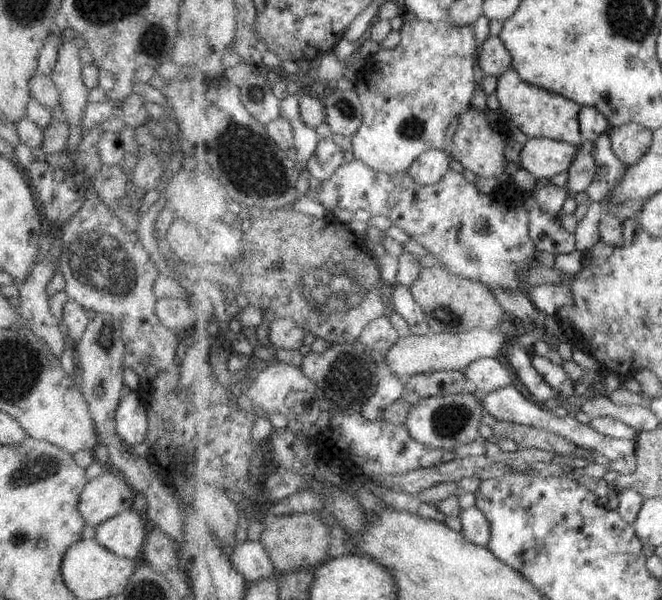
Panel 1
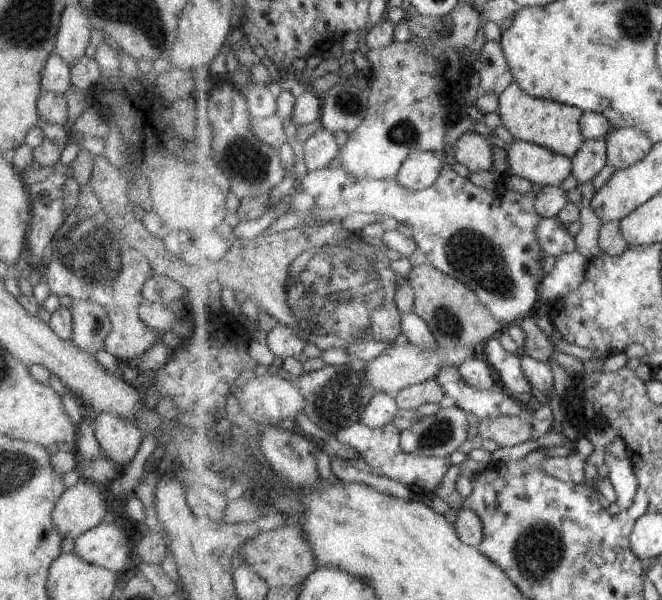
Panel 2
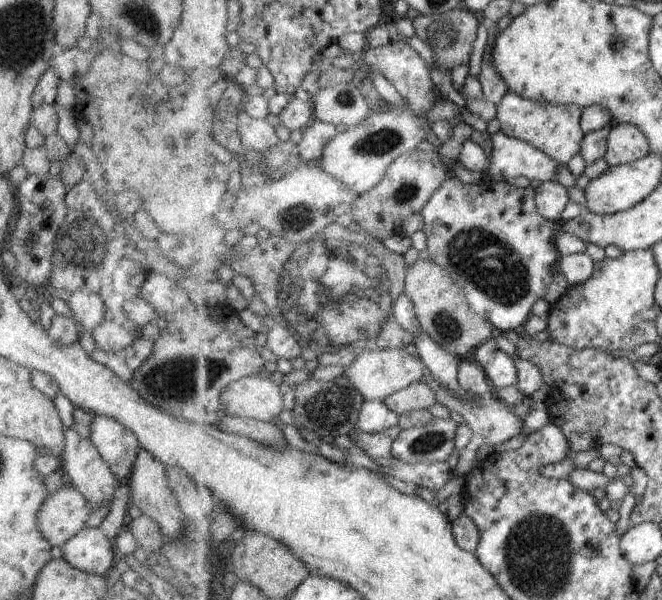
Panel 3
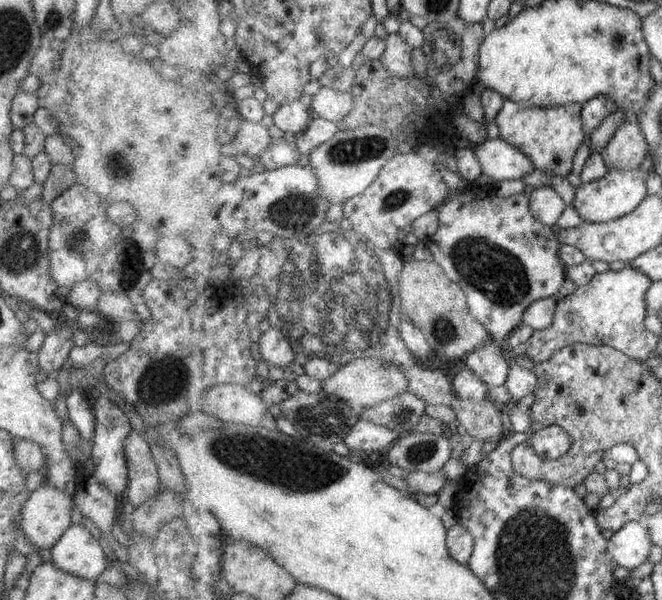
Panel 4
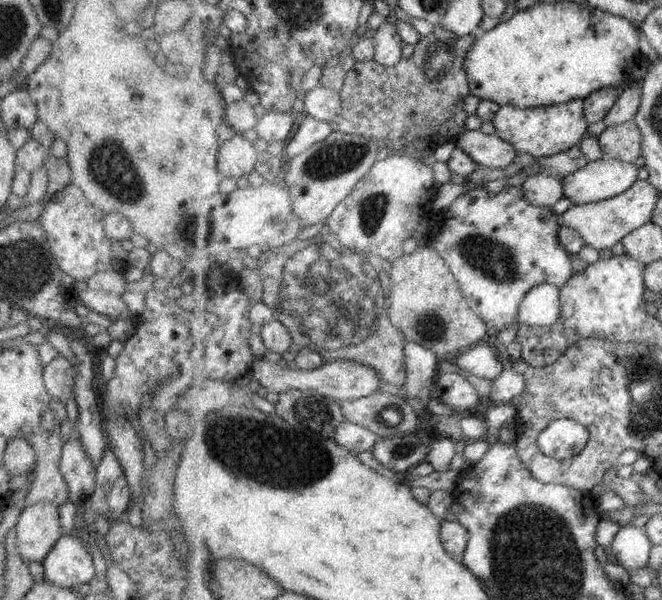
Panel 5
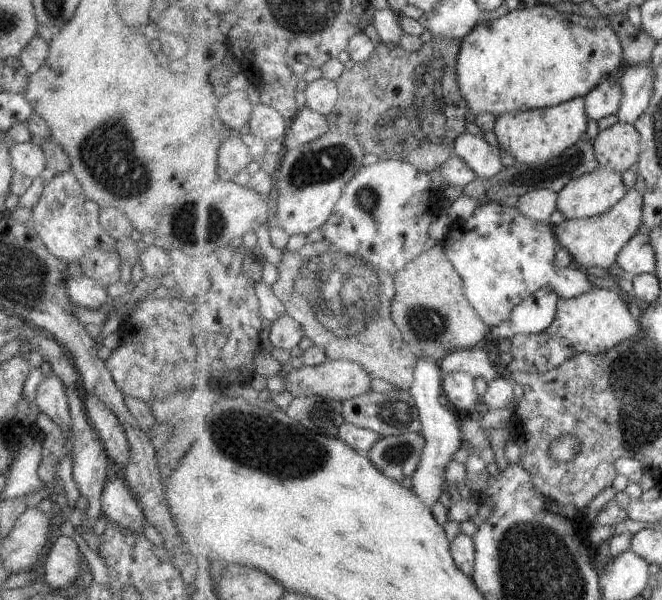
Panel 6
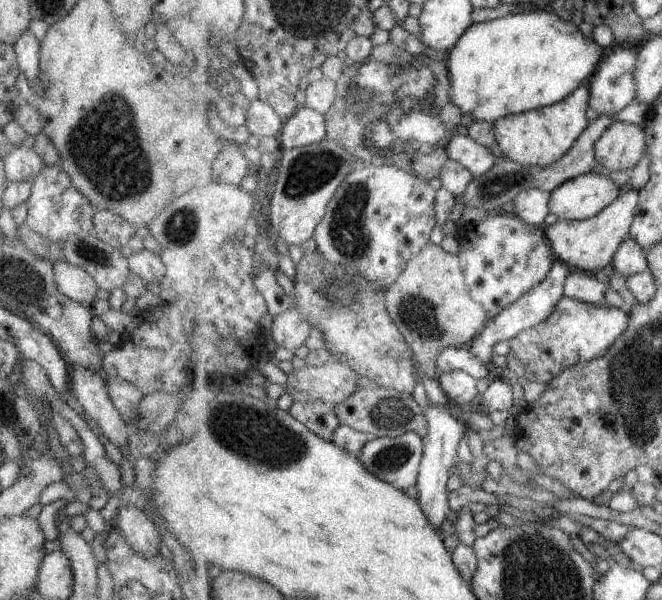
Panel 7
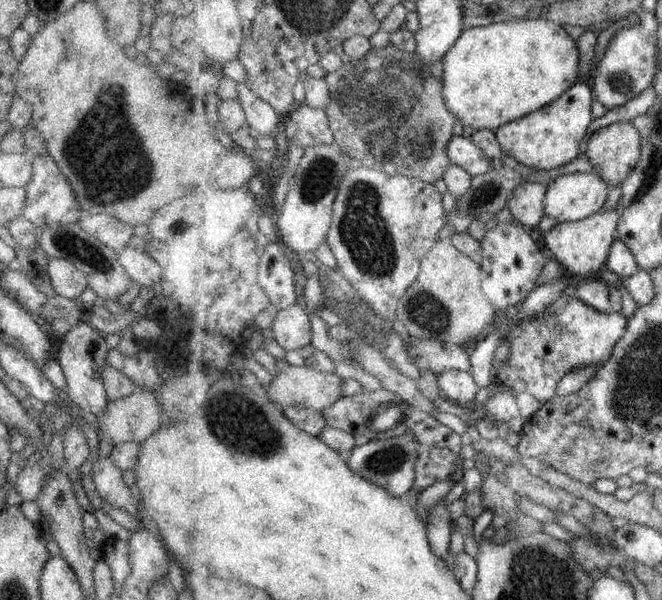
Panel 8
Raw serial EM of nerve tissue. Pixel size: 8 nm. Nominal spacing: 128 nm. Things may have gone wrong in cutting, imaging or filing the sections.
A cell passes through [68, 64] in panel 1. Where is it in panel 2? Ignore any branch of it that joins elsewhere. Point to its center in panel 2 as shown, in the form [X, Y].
[74, 27]

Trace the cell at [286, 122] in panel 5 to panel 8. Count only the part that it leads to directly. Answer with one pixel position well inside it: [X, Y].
[262, 116]

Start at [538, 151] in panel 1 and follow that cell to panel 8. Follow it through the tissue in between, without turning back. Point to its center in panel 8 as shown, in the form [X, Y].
[463, 152]

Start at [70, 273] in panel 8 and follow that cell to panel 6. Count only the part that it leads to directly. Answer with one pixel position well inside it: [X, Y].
[81, 291]

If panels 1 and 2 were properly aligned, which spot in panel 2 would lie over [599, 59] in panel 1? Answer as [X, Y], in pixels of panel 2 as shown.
[603, 69]

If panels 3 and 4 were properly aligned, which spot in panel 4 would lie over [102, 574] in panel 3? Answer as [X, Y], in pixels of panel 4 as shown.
[102, 571]

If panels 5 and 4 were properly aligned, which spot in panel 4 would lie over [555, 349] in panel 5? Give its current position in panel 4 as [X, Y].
[551, 355]

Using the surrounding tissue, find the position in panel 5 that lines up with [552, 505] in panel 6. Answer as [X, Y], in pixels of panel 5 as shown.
[553, 496]

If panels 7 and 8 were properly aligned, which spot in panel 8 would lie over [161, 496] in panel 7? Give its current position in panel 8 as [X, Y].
[158, 497]

